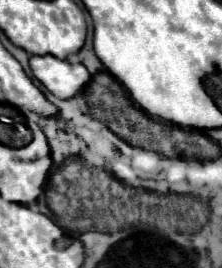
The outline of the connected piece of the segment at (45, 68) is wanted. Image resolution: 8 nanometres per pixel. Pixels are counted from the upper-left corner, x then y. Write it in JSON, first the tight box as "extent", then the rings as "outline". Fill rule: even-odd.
{"extent":[31,56,91,98],"outline":[[[31,56],[33,76],[57,98],[77,96],[91,80],[89,70],[81,62],[59,60],[55,56]]]}

